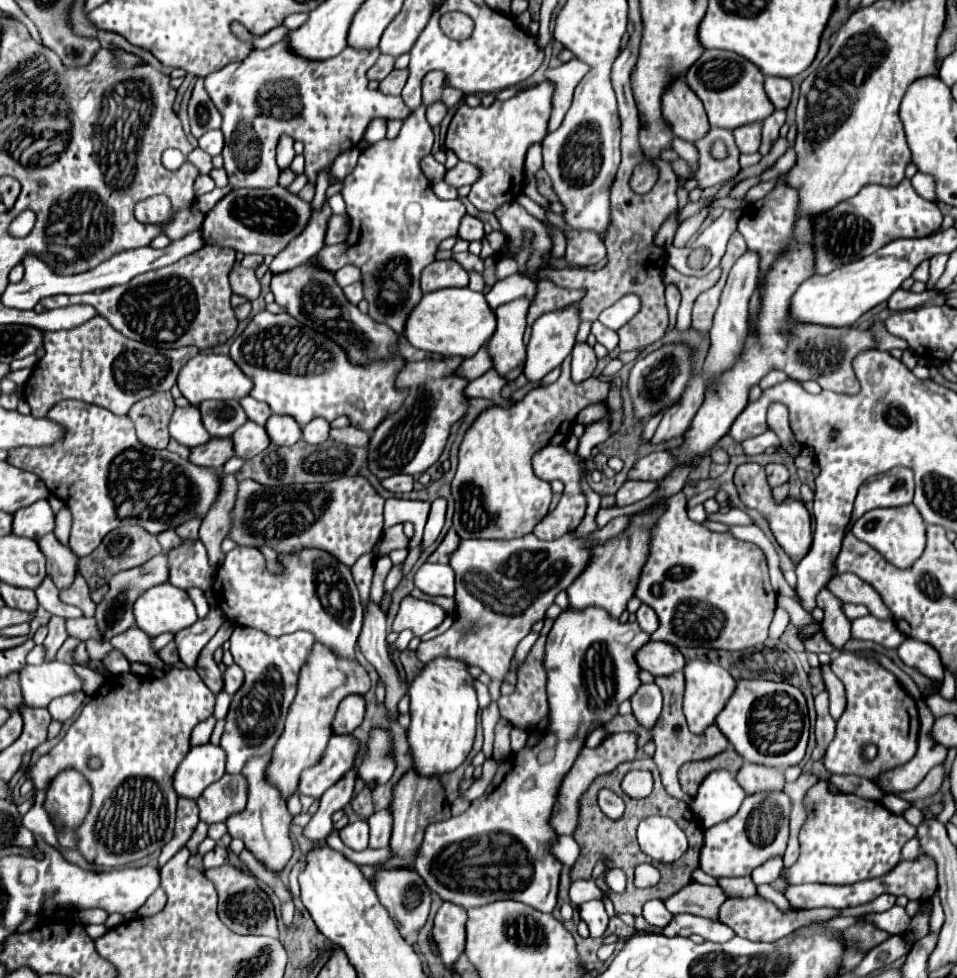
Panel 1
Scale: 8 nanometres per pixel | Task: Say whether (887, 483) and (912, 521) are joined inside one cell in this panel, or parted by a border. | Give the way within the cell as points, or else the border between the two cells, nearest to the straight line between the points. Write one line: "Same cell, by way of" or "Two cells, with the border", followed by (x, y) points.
Two cells, with the border (851, 524), (856, 523), (866, 512), (869, 512), (874, 508), (895, 508), (900, 506), (907, 506), (908, 504), (913, 503)

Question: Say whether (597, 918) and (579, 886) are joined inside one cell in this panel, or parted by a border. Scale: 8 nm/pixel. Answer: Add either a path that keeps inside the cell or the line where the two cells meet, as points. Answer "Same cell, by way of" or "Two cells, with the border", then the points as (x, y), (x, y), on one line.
Two cells, with the border (577, 908), (580, 907), (582, 904), (585, 904), (586, 902), (592, 900), (602, 901)

